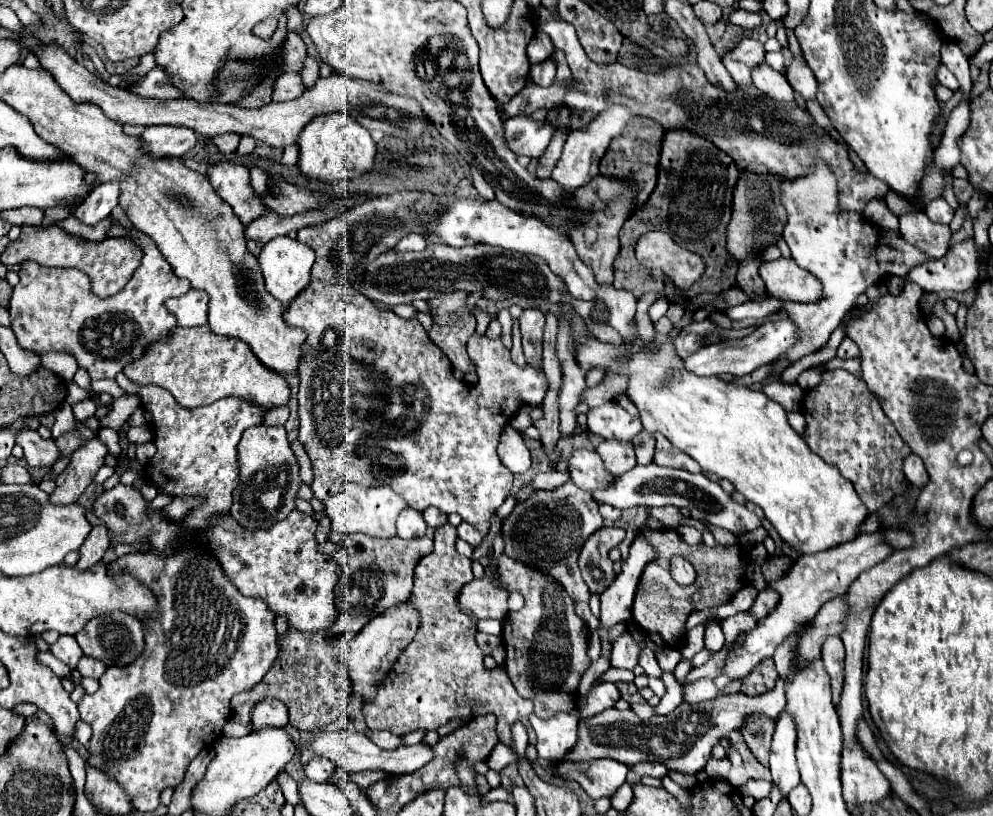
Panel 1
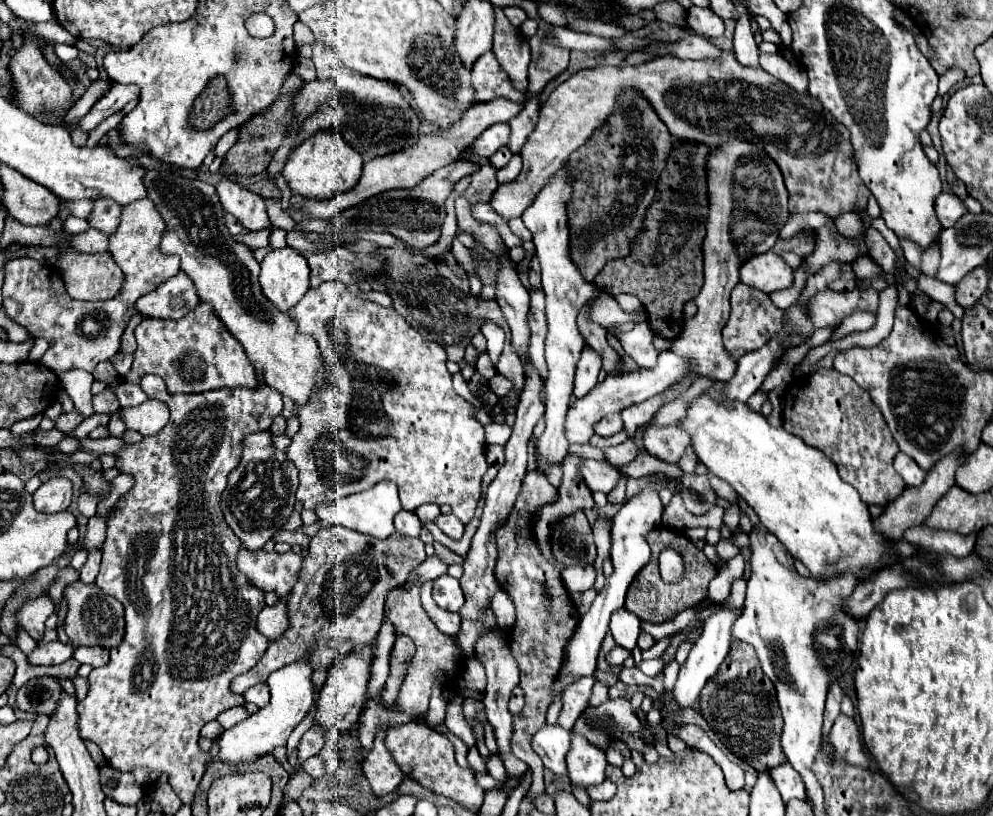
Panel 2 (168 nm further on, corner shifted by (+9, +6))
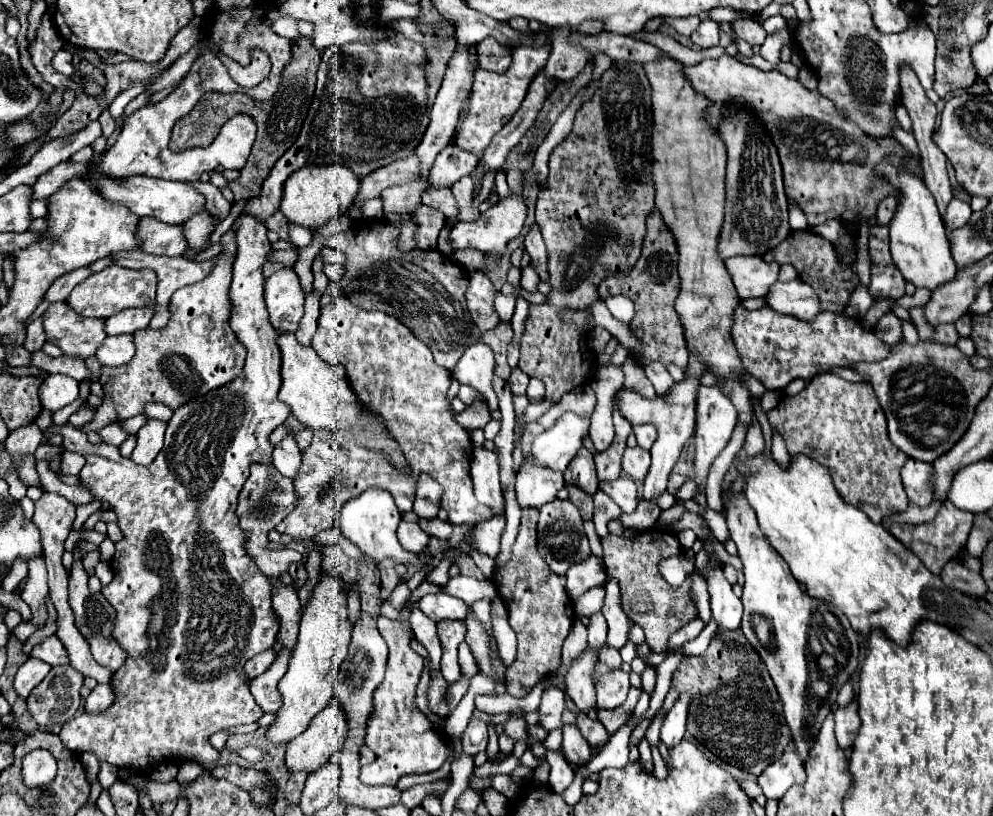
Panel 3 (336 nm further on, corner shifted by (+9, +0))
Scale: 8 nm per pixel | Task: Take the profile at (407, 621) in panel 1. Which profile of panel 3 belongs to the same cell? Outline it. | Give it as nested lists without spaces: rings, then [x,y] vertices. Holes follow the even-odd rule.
[[[333,695],[329,699],[327,707],[323,711],[319,711],[319,715],[315,715],[315,719],[307,727],[307,731],[303,731],[303,735],[299,735],[299,739],[293,739],[291,743],[287,743],[285,763],[287,763],[289,771],[307,771],[309,773],[309,771],[315,771],[315,767],[321,767],[321,763],[327,763],[335,755],[335,751],[343,747],[347,729],[349,729],[347,713],[343,709],[343,705],[339,703],[339,699]]]

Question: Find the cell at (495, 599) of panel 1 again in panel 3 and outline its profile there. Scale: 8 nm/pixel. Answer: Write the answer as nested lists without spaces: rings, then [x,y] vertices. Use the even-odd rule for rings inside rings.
[[[435,593],[435,595],[421,597],[419,609],[433,621],[467,617],[467,605],[459,597],[453,597],[447,593]]]

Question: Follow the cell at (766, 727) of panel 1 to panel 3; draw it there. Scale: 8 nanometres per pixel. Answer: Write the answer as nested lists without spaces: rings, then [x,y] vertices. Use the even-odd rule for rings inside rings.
[[[731,631],[727,639],[713,639],[709,649],[699,657],[683,657],[677,671],[673,673],[673,687],[677,687],[679,691],[687,691],[689,687],[693,689],[687,731],[711,753],[733,767],[759,777],[767,769],[767,765],[775,763],[775,759],[779,759],[779,755],[783,755],[785,747],[791,743],[791,733],[783,719],[777,691],[771,677],[767,675],[767,667],[741,631]]]

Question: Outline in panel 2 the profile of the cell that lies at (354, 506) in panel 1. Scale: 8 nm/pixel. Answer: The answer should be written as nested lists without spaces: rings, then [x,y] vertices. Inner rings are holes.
[[[379,481],[375,487],[355,493],[355,495],[347,495],[331,505],[319,505],[315,509],[317,517],[321,519],[321,523],[325,527],[329,525],[341,525],[347,529],[353,529],[357,533],[365,533],[377,539],[387,539],[391,533],[395,533],[393,527],[393,517],[401,511],[401,503],[399,503],[399,495],[397,495],[397,485],[393,481]]]

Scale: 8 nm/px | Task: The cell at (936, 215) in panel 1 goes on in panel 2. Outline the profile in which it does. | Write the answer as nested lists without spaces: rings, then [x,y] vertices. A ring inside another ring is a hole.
[[[941,193],[935,201],[935,213],[943,227],[953,227],[957,223],[957,219],[967,213],[967,207],[957,195]]]

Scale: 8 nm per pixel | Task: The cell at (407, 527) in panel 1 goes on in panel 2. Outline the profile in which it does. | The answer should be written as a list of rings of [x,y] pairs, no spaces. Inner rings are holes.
[[[399,511],[395,515],[395,529],[407,537],[419,537],[419,531],[421,531],[421,521],[419,517],[413,513],[413,511]]]

